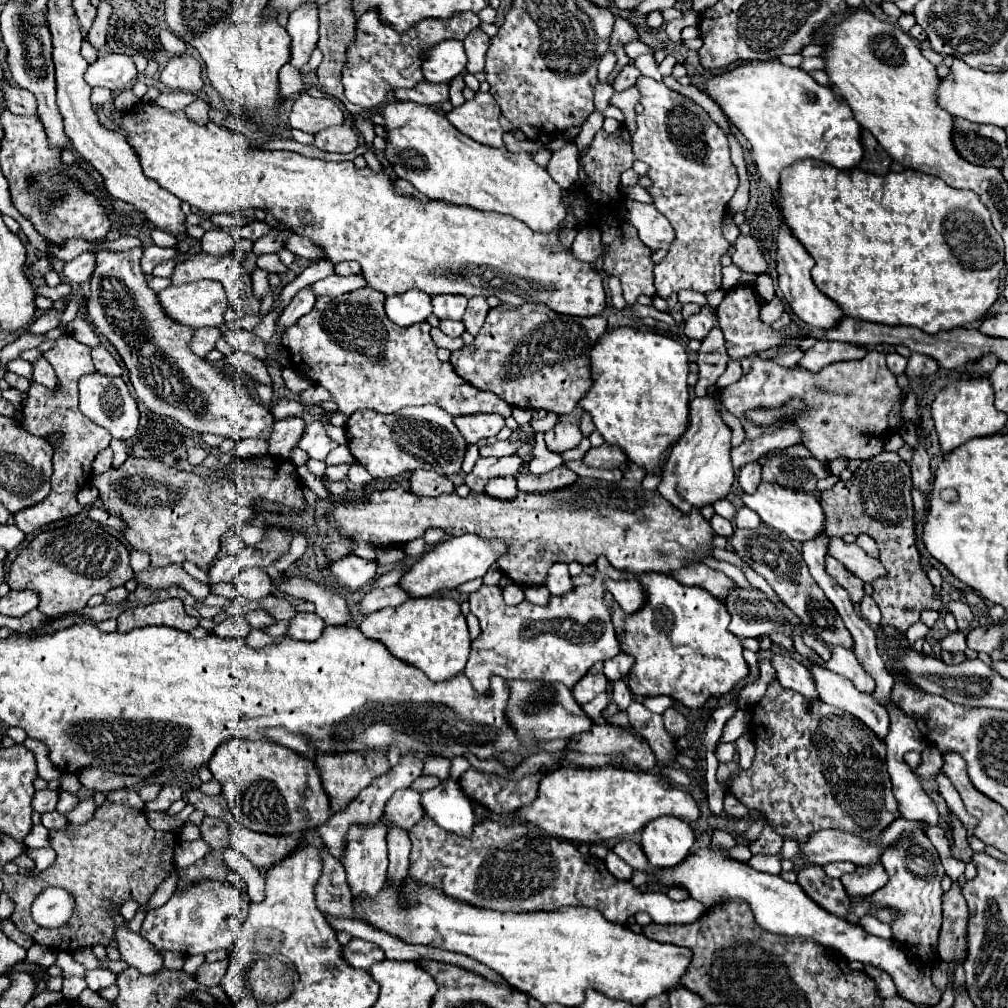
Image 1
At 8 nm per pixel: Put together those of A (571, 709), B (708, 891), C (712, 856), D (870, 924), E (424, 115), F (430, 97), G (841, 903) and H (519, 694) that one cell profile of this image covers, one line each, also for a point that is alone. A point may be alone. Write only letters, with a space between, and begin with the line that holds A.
A H
B C
D
E
F
G

